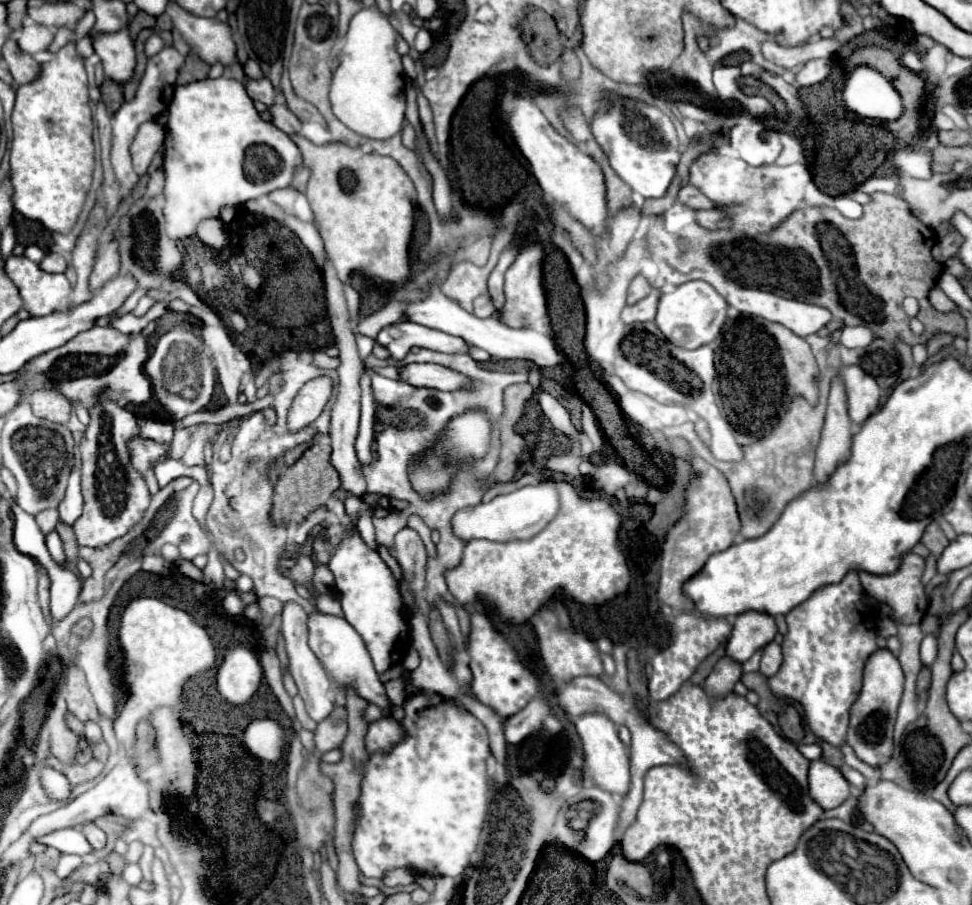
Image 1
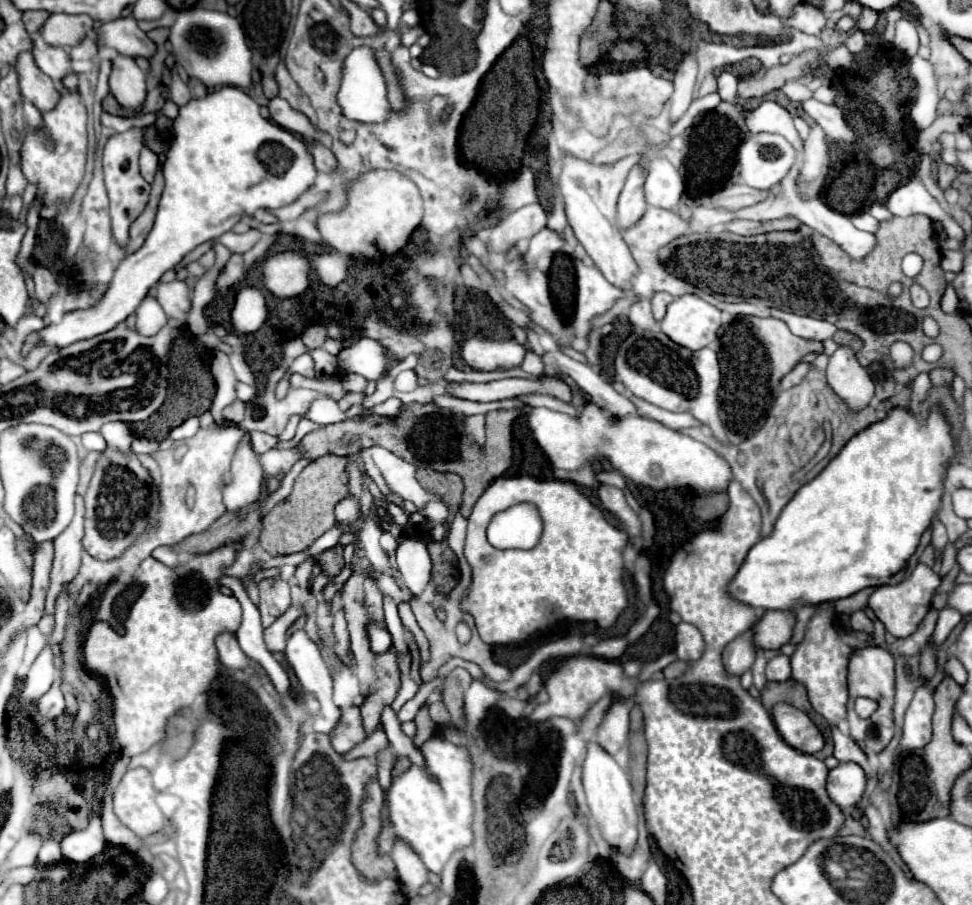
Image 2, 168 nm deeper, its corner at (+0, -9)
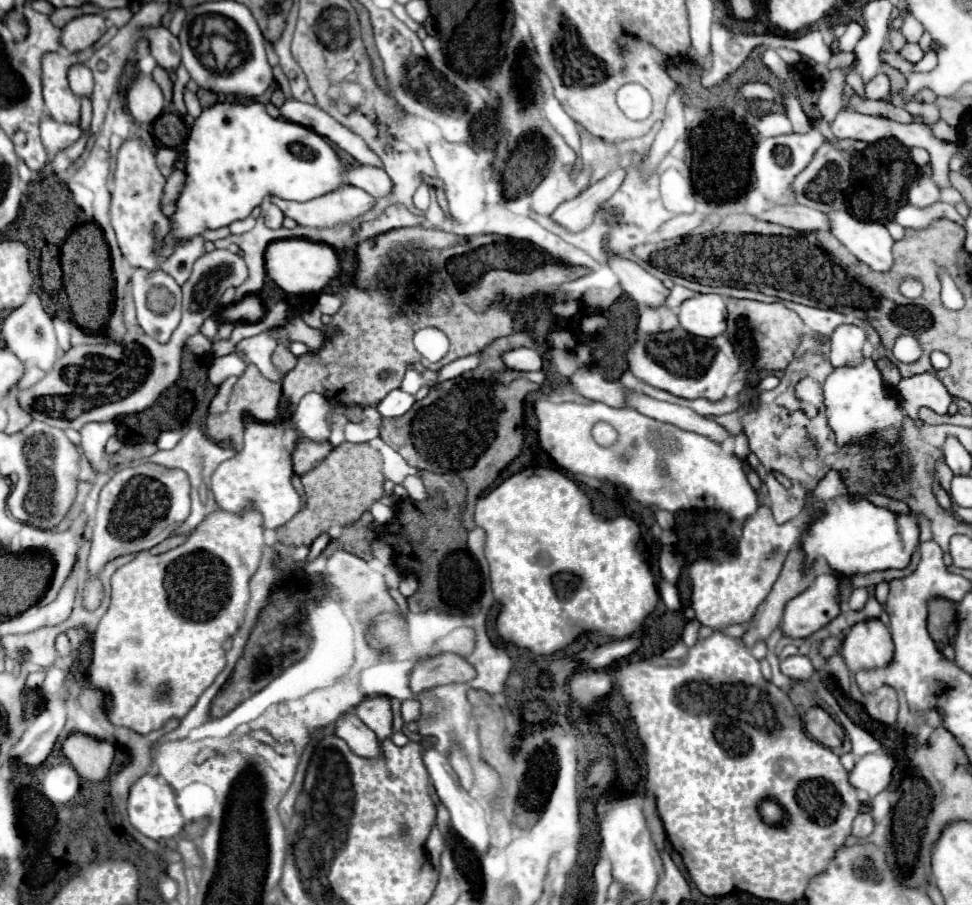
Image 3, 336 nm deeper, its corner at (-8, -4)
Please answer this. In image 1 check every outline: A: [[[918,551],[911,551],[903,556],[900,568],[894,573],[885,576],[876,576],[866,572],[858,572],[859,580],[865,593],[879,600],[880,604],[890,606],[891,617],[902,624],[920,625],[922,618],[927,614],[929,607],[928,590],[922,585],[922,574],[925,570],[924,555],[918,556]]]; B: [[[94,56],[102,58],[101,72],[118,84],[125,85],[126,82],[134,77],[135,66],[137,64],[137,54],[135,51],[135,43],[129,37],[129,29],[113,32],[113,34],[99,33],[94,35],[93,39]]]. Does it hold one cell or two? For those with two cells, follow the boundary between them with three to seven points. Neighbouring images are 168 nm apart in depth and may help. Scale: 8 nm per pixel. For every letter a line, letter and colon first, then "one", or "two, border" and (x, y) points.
A: one
B: one

